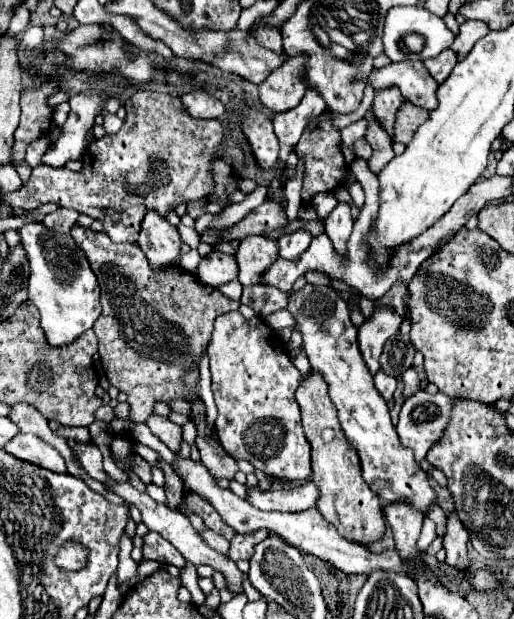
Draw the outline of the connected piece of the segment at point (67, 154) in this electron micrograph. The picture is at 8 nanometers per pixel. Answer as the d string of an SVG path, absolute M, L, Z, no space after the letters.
M86 92L70 98L72 110L68 114L68 120L60 128L62 136L52 140L48 152L42 156L42 164L60 168L68 160L82 158L86 148L86 142L84 142L86 130L92 128L94 116L100 114L102 102L104 102L104 96L100 92Z

